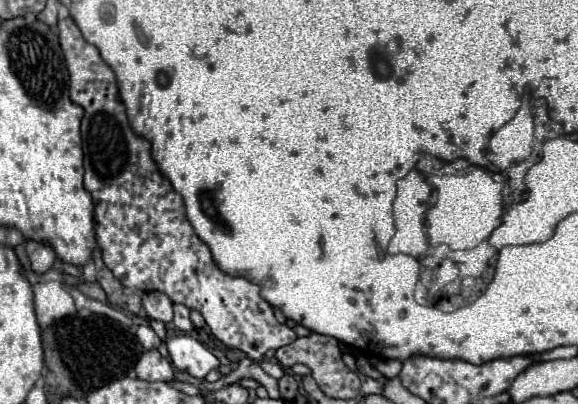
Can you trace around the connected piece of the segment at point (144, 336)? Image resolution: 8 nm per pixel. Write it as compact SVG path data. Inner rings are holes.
M139 326L139 330L137 330L137 340L141 342L141 346L143 346L145 350L159 348L159 344L161 344L159 336L157 336L157 334L153 332L153 328L149 328L149 326Z

